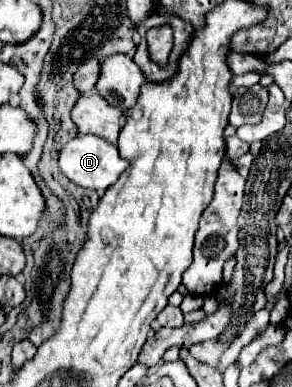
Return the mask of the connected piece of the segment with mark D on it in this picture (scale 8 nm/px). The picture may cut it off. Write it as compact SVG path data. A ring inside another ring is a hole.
M78 135L62 147L60 157L58 157L58 167L78 187L94 189L94 191L106 191L112 183L118 181L118 175L128 167L128 161L118 157L116 145L106 143L104 139L100 139L96 135Z

